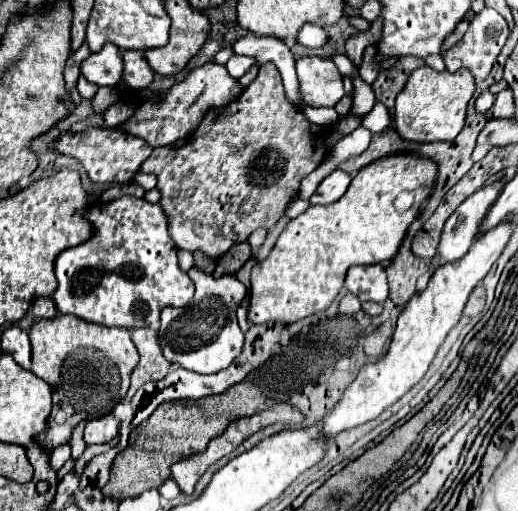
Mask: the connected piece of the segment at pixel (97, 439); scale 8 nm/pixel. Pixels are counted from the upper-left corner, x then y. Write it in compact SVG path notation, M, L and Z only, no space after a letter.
M103 416L89 420L85 426L85 442L87 444L105 444L111 442L119 432L119 424L113 416Z

